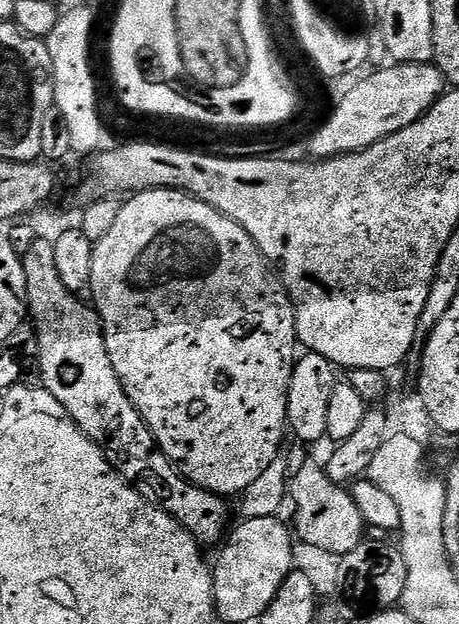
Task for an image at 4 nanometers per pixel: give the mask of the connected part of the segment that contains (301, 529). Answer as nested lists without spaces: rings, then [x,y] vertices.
[[[311,461],[303,464],[296,474],[292,474],[287,495],[297,507],[293,531],[300,542],[339,556],[362,544],[365,537],[363,532],[367,529],[363,516],[353,502],[350,490],[333,483],[322,464],[317,465]]]

